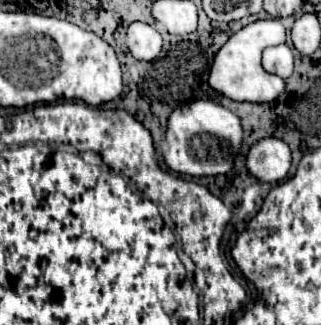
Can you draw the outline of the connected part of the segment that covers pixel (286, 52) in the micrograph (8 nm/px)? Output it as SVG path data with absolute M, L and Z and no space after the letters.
M286 43L268 47L264 51L262 65L266 67L266 71L270 71L270 73L274 73L278 77L288 79L294 73L294 55L292 55L292 49Z

